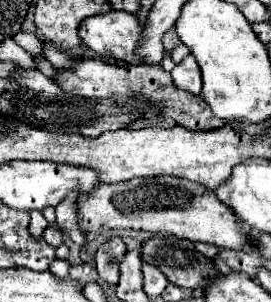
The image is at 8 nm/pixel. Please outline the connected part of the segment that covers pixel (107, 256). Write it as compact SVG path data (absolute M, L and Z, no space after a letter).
M118 236L106 240L96 250L96 256L94 256L96 258L96 270L104 282L110 282L110 284L118 282L118 266L124 258L124 252L126 252L126 244Z

